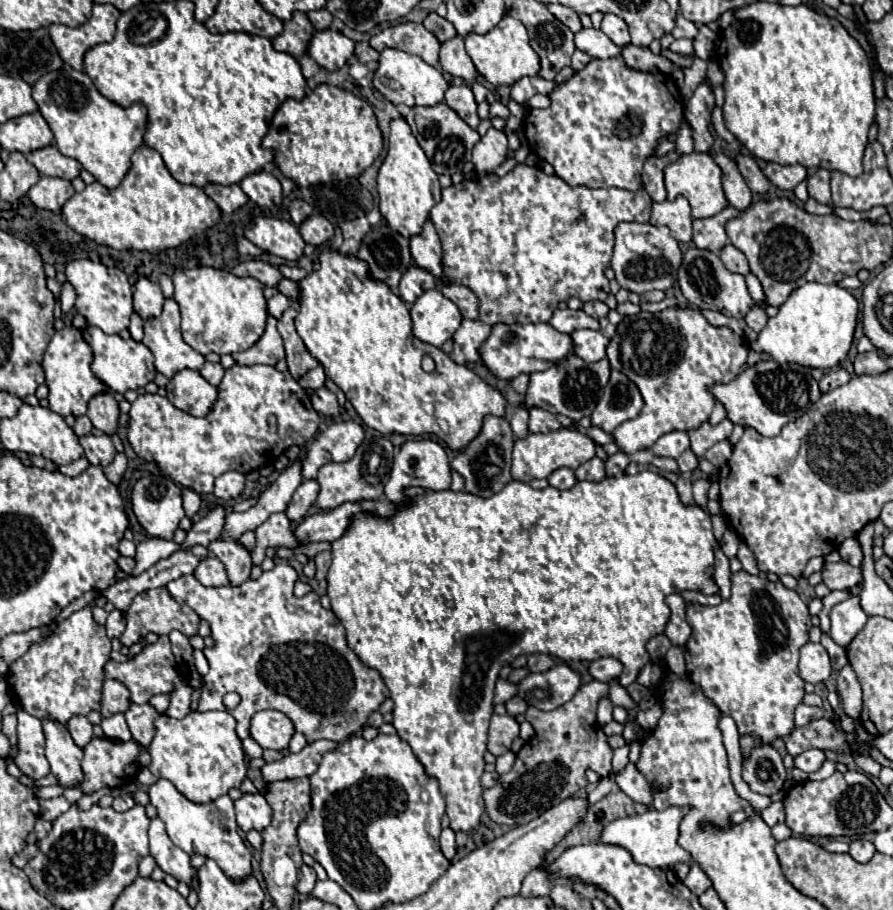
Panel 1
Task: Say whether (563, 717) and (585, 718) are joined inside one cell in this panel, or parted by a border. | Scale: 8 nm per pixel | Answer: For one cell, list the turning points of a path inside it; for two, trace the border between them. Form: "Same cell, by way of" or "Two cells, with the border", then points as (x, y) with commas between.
Same cell, by way of (574, 719)

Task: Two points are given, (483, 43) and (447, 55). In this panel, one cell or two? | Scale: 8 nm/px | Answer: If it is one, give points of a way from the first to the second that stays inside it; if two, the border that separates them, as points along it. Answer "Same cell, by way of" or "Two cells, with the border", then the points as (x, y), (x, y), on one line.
Two cells, with the border (464, 37), (464, 43), (467, 54), (469, 54), (469, 56), (471, 57), (471, 60), (473, 61), (475, 68), (477, 69), (478, 75)

